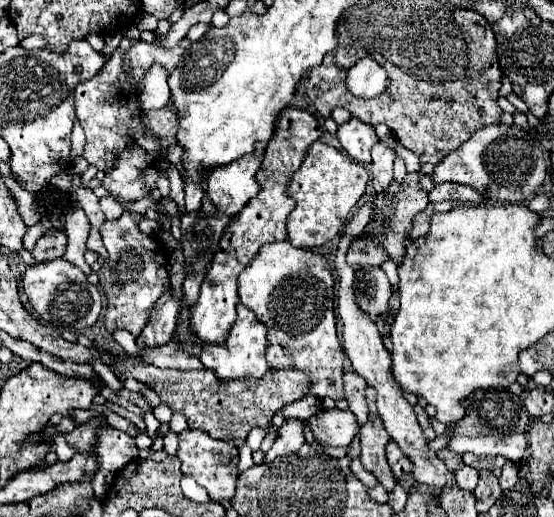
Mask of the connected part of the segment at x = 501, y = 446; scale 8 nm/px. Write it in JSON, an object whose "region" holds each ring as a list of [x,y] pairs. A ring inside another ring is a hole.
{"region":[[[512,433],[506,437],[454,437],[448,447],[456,453],[476,453],[476,455],[504,455],[508,461],[518,463],[528,454],[528,440],[524,433]]]}

